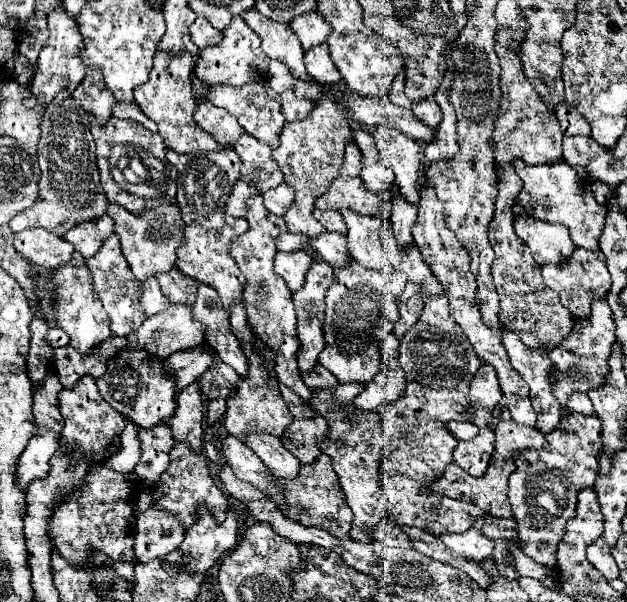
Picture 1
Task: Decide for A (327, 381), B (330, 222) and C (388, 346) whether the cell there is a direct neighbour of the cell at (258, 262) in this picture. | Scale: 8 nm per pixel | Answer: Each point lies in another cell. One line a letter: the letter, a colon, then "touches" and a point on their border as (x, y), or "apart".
A: touches (302, 381)
B: apart
C: apart

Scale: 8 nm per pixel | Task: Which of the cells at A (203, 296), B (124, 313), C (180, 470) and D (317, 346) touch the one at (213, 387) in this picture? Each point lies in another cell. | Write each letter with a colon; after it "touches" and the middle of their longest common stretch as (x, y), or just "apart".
A: touches (228, 365)
B: apart
C: apart
D: apart

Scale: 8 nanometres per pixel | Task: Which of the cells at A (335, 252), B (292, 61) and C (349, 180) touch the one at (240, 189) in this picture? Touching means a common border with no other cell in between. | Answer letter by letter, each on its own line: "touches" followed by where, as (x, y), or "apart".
A: apart
B: apart
C: apart

